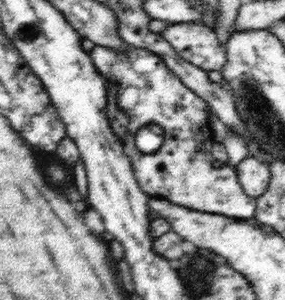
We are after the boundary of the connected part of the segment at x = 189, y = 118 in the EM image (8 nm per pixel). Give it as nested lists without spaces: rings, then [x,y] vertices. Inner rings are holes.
[[[95,44],[89,54],[99,74],[107,82],[117,83],[117,105],[130,120],[124,151],[145,194],[199,212],[237,219],[254,217],[256,198],[247,196],[238,182],[235,167],[228,164],[213,167],[213,150],[217,143],[209,126],[209,106],[205,100],[185,86],[160,56],[144,48],[115,52]],[[147,125],[161,127],[165,135],[161,148],[153,154],[143,154],[135,144],[135,133]]]

